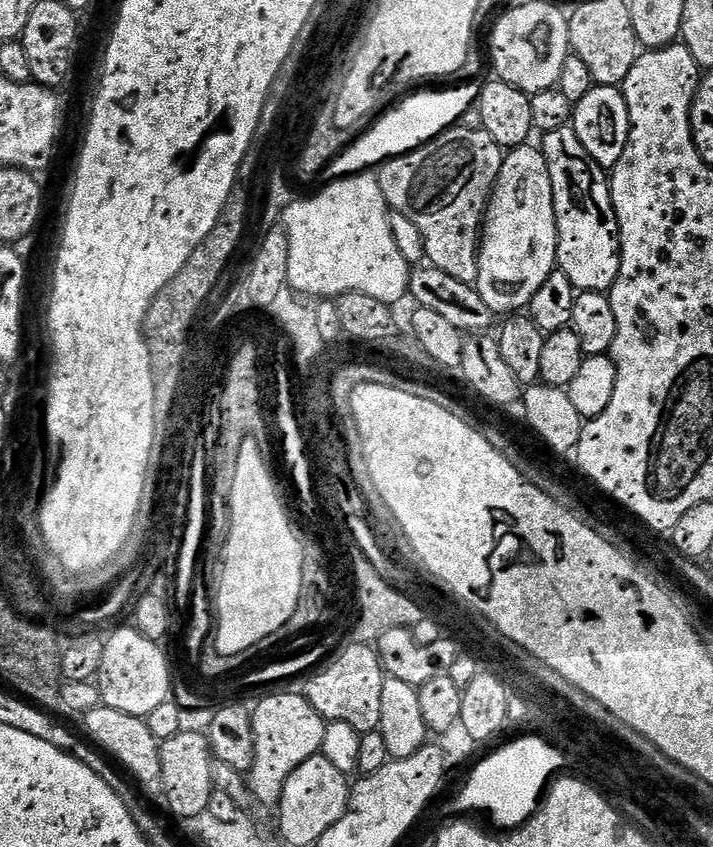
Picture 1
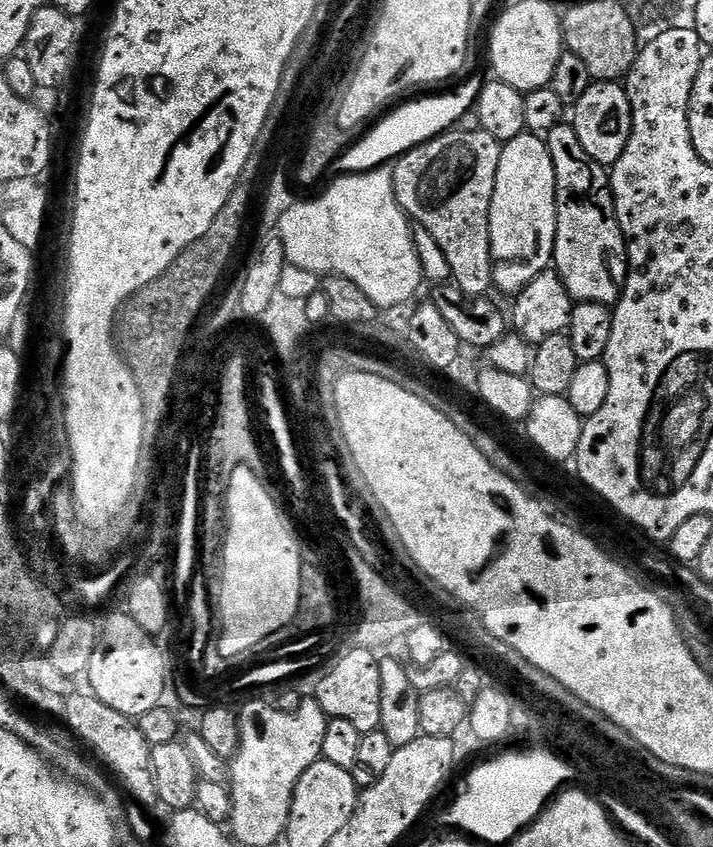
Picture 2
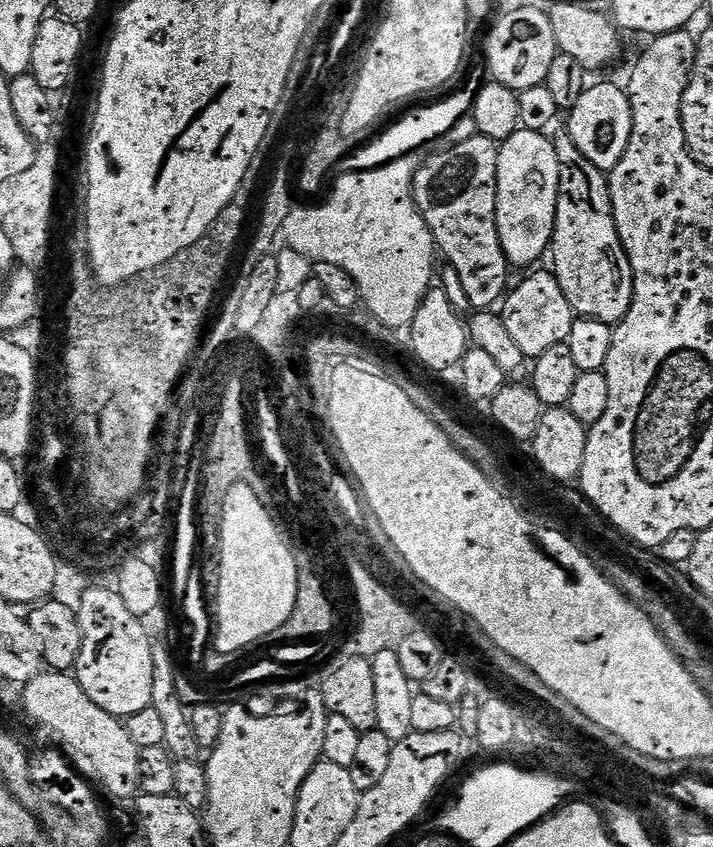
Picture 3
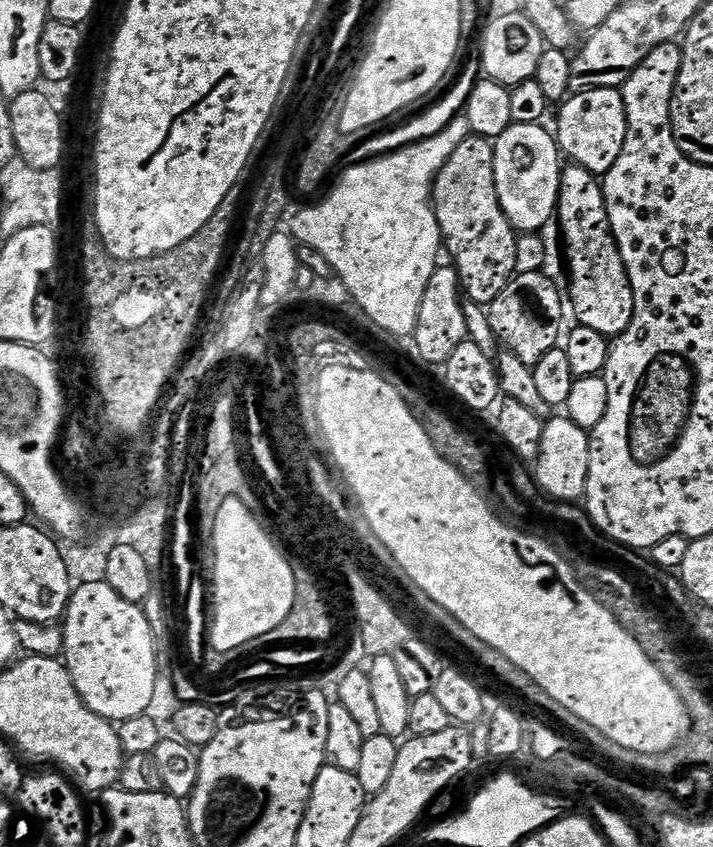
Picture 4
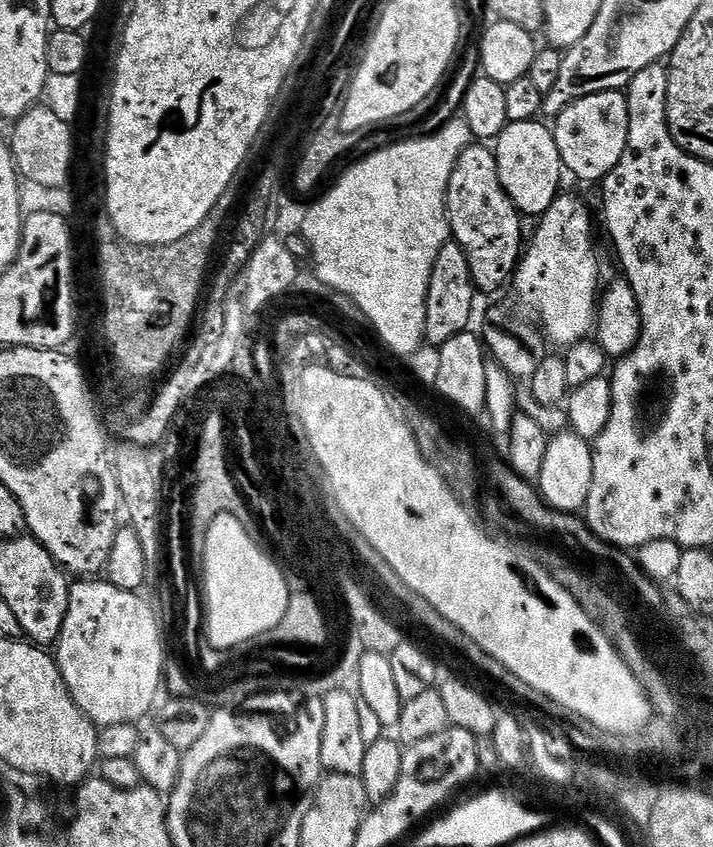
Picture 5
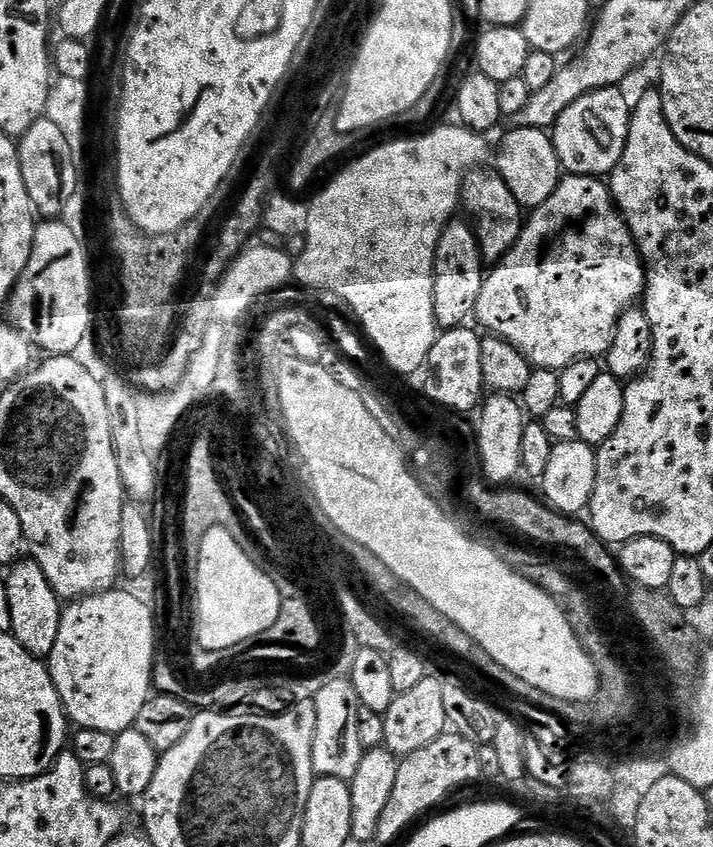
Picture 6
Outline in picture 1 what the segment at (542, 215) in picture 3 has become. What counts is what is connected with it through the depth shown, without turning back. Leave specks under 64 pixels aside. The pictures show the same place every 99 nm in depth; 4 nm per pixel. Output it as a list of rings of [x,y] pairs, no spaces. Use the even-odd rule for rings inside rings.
[[[532,147],[514,148],[505,155],[482,225],[482,239],[478,245],[478,278],[474,287],[493,314],[516,314],[527,309],[534,294],[538,294],[538,286],[542,286],[542,282],[546,282],[546,278],[550,278],[550,274],[558,268],[556,215],[550,170],[546,166],[543,151],[539,147]]]

